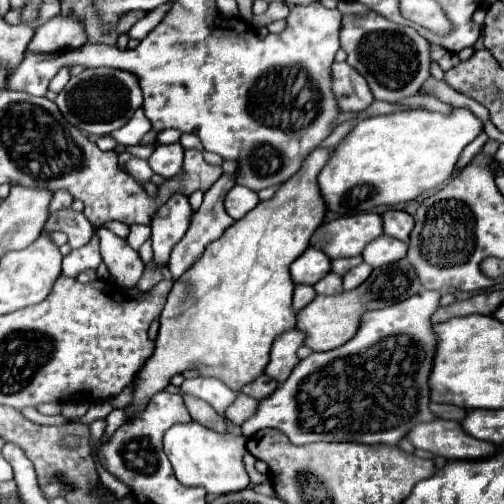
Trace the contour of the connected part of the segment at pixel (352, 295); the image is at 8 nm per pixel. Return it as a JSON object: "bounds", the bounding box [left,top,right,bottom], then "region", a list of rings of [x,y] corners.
{"bounds":[296,259,422,351],"region":[[[400,259],[396,263],[374,269],[372,275],[352,291],[342,291],[338,295],[316,295],[312,303],[308,303],[302,311],[296,313],[296,329],[306,335],[304,345],[310,347],[312,351],[330,351],[354,337],[362,313],[400,303],[400,293],[402,299],[408,299],[416,295],[420,289],[422,285],[416,277],[414,267],[410,267],[408,259]]]}

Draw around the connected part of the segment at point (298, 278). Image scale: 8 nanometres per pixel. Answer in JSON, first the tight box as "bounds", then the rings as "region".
{"bounds":[290,247,330,285],"region":[[[314,247],[306,249],[290,265],[290,275],[292,275],[294,285],[314,285],[328,271],[330,271],[330,259],[322,251],[314,249]]]}

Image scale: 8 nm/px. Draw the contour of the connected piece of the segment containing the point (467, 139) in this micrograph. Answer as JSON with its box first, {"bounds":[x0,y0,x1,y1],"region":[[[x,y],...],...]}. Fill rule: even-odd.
{"bounds":[318,107,484,215],"region":[[[464,107],[450,113],[396,111],[362,119],[334,149],[334,157],[318,175],[318,185],[330,211],[340,215],[366,213],[372,207],[406,203],[426,191],[446,185],[462,149],[484,131],[484,123]]]}

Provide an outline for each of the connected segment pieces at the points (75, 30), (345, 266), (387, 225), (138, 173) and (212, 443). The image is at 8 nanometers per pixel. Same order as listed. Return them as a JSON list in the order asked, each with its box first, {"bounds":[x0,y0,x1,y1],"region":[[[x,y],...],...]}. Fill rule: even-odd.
[{"bounds":[28,17,86,53],"region":[[[52,17],[46,25],[36,29],[32,41],[28,43],[28,51],[36,53],[60,53],[68,49],[78,49],[86,43],[84,23],[74,17]]]},{"bounds":[332,255,362,275],"region":[[[360,255],[358,257],[348,257],[348,259],[334,259],[332,261],[332,273],[344,275],[348,269],[352,269],[352,267],[356,267],[360,263],[362,263],[362,257]]]},{"bounds":[382,209,414,241],"region":[[[388,209],[382,213],[382,221],[384,221],[384,233],[400,239],[400,241],[408,241],[408,235],[414,227],[414,217],[408,215],[406,211],[396,211],[396,209]]]},{"bounds":[126,157,154,187],"region":[[[134,157],[126,163],[126,173],[130,173],[130,177],[134,177],[140,187],[144,187],[146,183],[150,183],[150,179],[154,175],[152,169],[142,159],[134,159]]]},{"bounds":[164,421,250,495],"region":[[[196,421],[174,425],[164,435],[164,451],[174,467],[174,475],[184,485],[204,487],[212,495],[226,495],[234,491],[242,491],[250,487],[250,479],[246,467],[242,463],[242,455],[246,453],[246,437],[244,435],[220,435]]]}]

